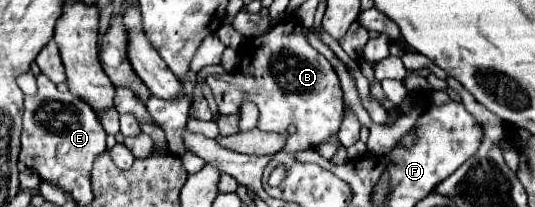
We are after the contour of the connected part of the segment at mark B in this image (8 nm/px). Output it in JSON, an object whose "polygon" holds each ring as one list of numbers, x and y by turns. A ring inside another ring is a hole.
{"polygon":[[287,19,271,27,265,35,247,39,239,49,239,59,239,71,206,81,213,89,213,97,221,115,237,115,241,103,251,101,259,107,261,113,257,129,273,131,285,137,285,147,271,155,269,165,263,171,263,179,269,177,277,163,293,163,299,151,317,147,319,143,337,135,345,115,339,79,331,63,309,45,305,27,299,21],[291,123,297,127,293,135,287,133,287,125]]}

